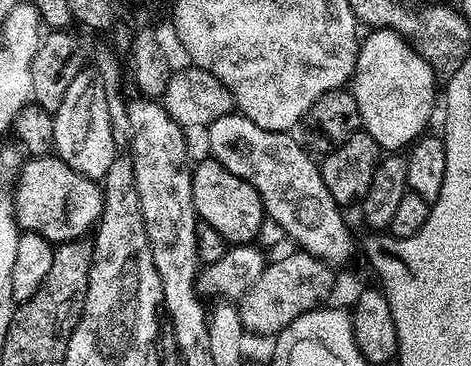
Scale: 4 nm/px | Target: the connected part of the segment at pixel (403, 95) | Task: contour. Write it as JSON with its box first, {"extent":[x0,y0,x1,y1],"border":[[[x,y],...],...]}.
{"extent":[352,28,436,149],"border":[[[375,28],[361,37],[352,77],[352,91],[356,106],[360,106],[362,128],[376,141],[379,149],[409,149],[429,129],[426,127],[429,126],[430,115],[434,112],[434,84],[436,85],[436,77],[432,66],[428,66],[422,55],[393,28]]]}

